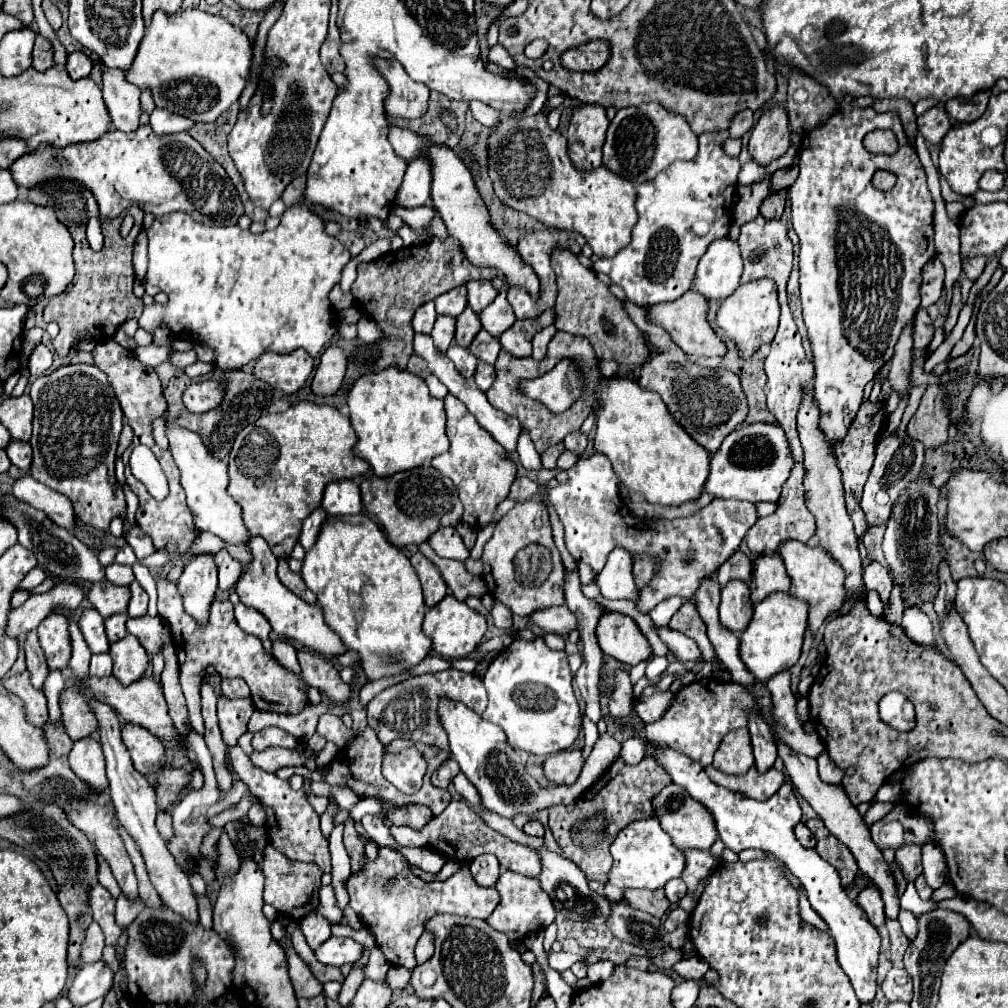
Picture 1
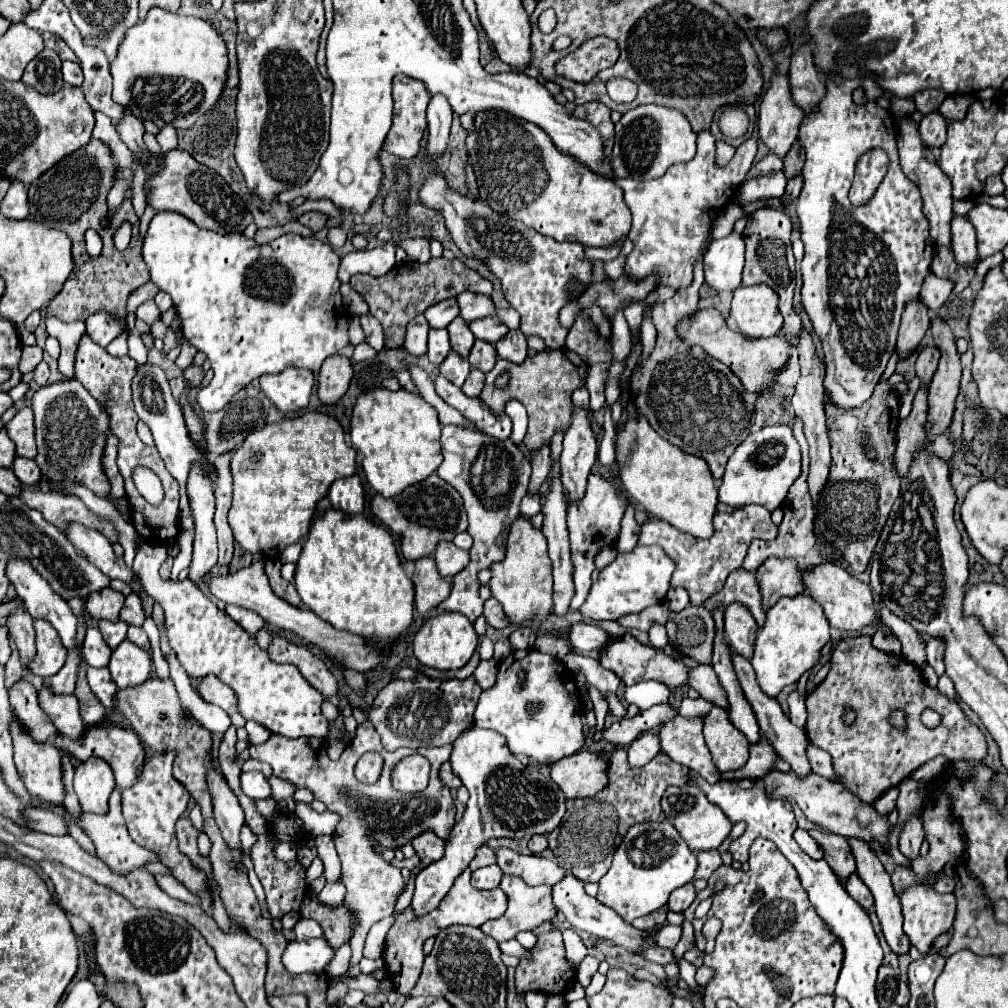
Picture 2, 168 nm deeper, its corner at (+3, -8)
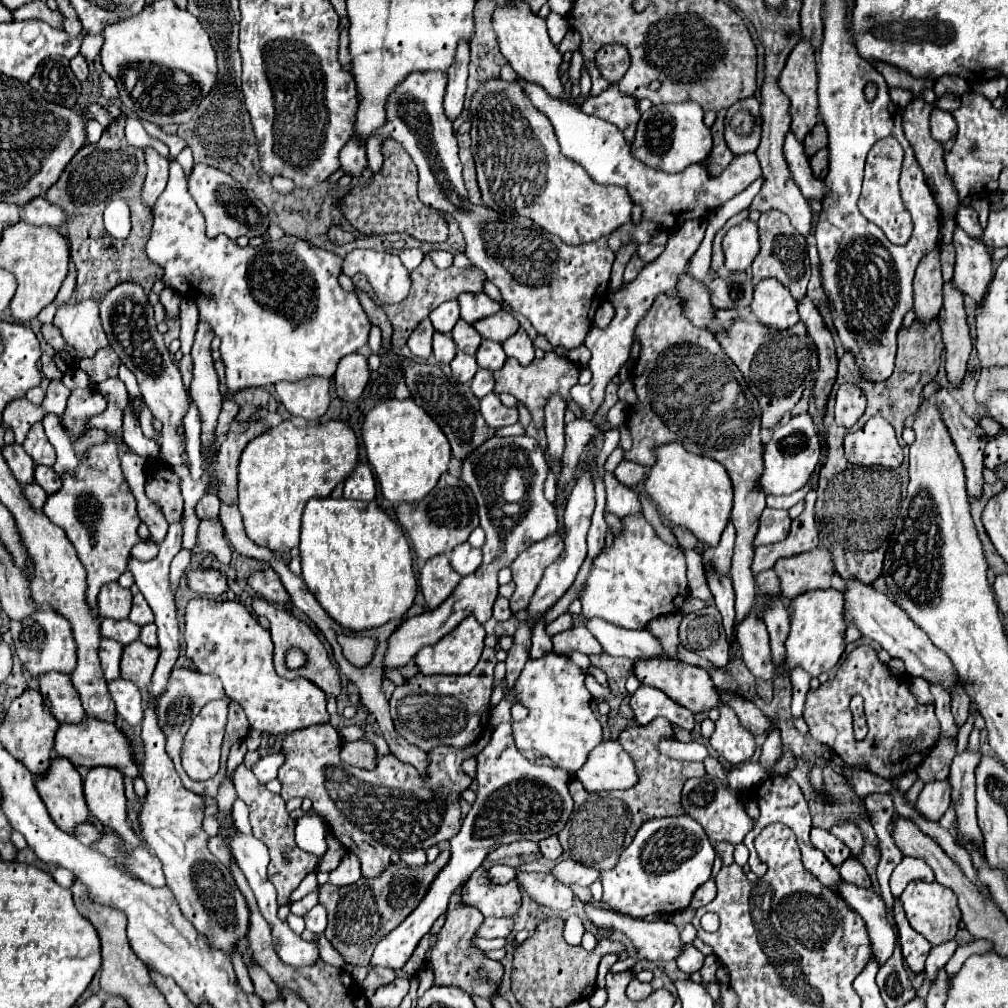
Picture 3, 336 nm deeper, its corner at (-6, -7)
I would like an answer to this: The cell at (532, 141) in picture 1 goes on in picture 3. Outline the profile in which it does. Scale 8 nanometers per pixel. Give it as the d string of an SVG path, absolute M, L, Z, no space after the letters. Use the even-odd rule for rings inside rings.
M488 79L472 95L470 113L472 113L470 129L472 155L476 163L476 177L482 193L482 203L486 207L504 215L516 213L528 217L548 233L558 235L568 245L580 245L600 239L602 235L610 235L612 231L616 231L620 225L630 223L634 203L628 197L628 191L616 185L596 183L582 165L564 157L560 153L560 145L550 119L530 103L518 81L506 83L502 79Z

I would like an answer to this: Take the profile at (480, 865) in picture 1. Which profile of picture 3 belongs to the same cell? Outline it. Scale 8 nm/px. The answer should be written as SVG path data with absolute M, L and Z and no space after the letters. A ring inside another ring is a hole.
M494 865L490 871L488 871L488 877L492 883L498 883L498 885L504 885L512 879L516 879L516 869L508 867L508 865Z

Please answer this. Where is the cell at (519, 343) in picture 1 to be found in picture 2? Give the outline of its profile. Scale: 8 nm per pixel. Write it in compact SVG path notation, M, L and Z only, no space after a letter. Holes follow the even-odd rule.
M511 330L503 340L495 344L497 356L513 364L521 364L527 358L527 338L521 330Z

